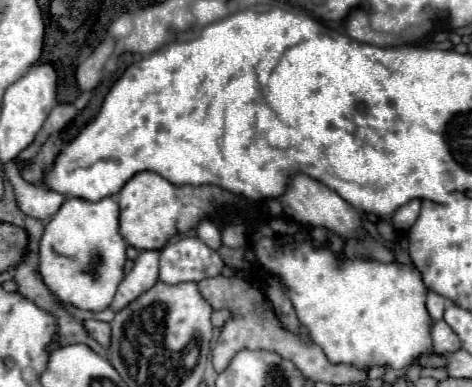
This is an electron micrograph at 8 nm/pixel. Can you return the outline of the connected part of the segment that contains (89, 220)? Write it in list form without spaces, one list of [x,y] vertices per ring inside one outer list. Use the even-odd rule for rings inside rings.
[[[66,198],[50,218],[40,240],[40,274],[44,284],[64,302],[84,310],[104,310],[124,276],[126,242],[118,232],[118,204],[114,198],[88,202]]]

